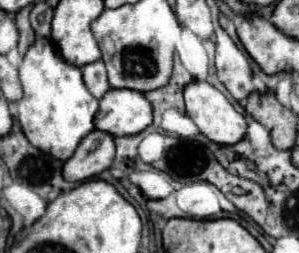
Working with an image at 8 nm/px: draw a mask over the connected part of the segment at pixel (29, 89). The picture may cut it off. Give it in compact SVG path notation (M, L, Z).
M43 40L41 46L31 44L19 64L19 80L23 98L17 102L19 124L27 140L57 160L69 160L83 136L95 126L93 118L99 110L99 100L87 90L81 68L67 62L51 40Z

